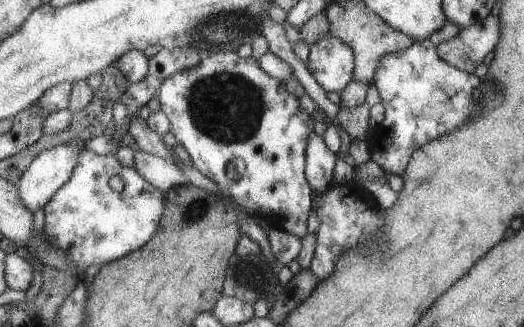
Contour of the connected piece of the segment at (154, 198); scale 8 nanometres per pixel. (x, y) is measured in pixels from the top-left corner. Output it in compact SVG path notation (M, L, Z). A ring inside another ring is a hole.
M82 149L78 165L70 180L48 201L44 237L68 253L82 271L91 265L104 266L146 245L166 211L167 193L158 189L134 167L126 167L113 155L98 155ZM118 176L124 182L121 191L112 191L110 179Z

